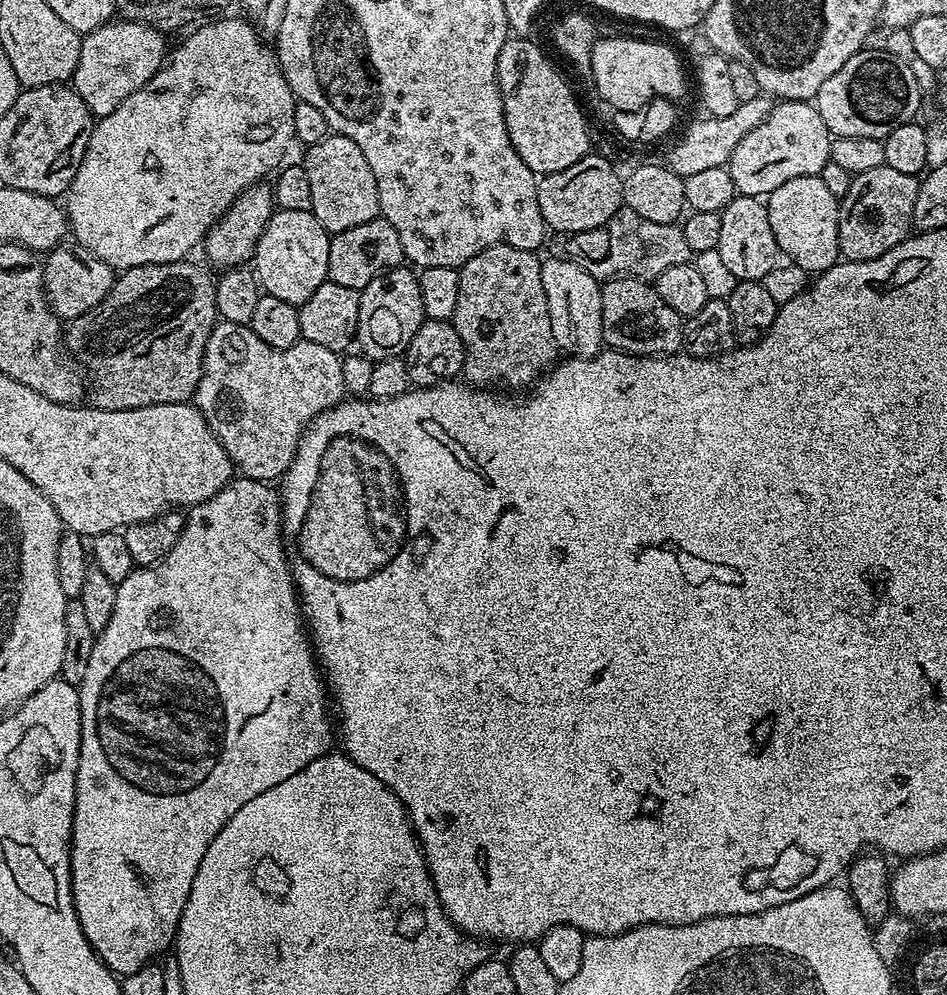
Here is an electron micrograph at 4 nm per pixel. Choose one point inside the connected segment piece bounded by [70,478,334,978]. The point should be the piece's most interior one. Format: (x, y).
(205, 689)

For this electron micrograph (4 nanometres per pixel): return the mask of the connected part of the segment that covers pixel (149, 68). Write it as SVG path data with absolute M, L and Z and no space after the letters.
M123 18L113 19L98 30L87 33L80 42L80 57L70 84L86 102L93 117L99 118L118 110L130 94L142 90L154 74L163 68L169 55L169 45L164 45L165 33Z

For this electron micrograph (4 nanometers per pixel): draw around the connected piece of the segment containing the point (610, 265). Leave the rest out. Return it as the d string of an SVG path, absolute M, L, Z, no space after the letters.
M623 206L608 219L607 232L605 248L601 250L600 257L590 264L592 275L601 282L614 280L617 276L633 276L635 280L654 282L662 274L662 270L687 264L694 256L679 223L649 222L647 218L634 214L634 210Z

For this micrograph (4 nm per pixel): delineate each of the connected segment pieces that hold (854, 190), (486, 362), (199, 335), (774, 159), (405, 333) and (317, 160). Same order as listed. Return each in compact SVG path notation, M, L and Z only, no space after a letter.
M890 167L866 170L862 174L853 176L850 190L842 198L840 205L840 254L845 261L873 260L886 250L898 246L908 239L912 228L914 204L918 202L920 180L910 174L902 174L899 170Z
M500 243L492 245L478 254L474 254L469 261L459 267L458 306L454 306L451 322L458 330L458 338L462 338L462 346L464 347L464 370L462 376L469 385L481 390L488 390L493 386L499 386L504 390L528 390L557 363L558 349L554 338L554 330L550 330L550 310L546 306L546 290L542 290L542 270L540 269L542 260L538 256L535 251L516 249L512 245Z
M185 258L166 262L165 264L151 264L150 266L134 266L123 269L112 283L110 294L94 306L94 310L86 310L78 318L67 321L63 329L64 343L73 360L90 373L90 400L95 407L102 410L138 410L138 406L162 406L163 404L183 404L191 401L196 395L196 387L202 378L204 365L204 351L212 333L212 328L218 322L216 311L216 285L213 277L207 276L196 264L191 264L191 259Z
M785 100L773 107L767 120L750 130L732 151L726 167L734 178L734 186L741 196L767 198L790 178L819 176L832 158L832 131L822 122L815 103L806 100Z
M411 267L391 268L359 289L358 330L356 340L359 351L371 361L403 357L410 346L410 338L418 334L418 326L426 319L422 306L419 275Z
M329 134L322 138L322 142L307 145L308 152L302 157L306 175L310 178L310 191L312 196L312 212L322 222L322 226L330 234L350 230L354 226L362 226L362 222L370 222L380 216L380 203L378 202L378 186L366 158L362 158L360 147L350 138Z

